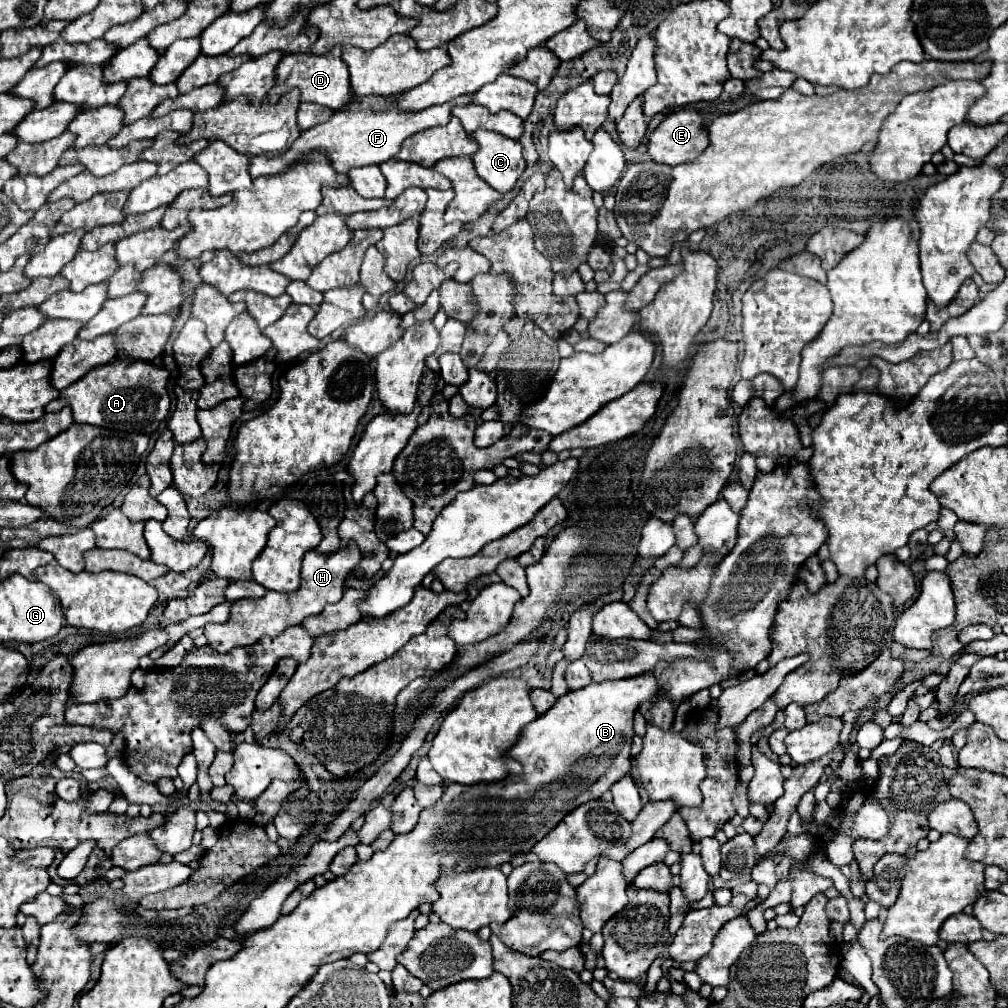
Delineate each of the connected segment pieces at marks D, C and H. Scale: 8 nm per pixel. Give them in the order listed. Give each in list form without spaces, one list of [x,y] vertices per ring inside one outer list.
[[[332,47],[326,55],[310,55],[310,53],[294,53],[284,55],[276,67],[276,83],[268,91],[268,103],[276,103],[280,95],[290,89],[300,91],[302,103],[318,103],[330,109],[338,109],[346,99],[350,99],[350,83],[346,63],[342,61],[342,47]]]
[[[486,129],[474,131],[470,139],[476,141],[480,147],[472,155],[474,171],[478,173],[478,177],[484,179],[498,193],[510,191],[526,169],[522,145]]]
[[[354,541],[348,547],[342,547],[330,555],[318,553],[316,549],[308,551],[302,561],[302,585],[294,593],[280,593],[280,591],[266,591],[260,599],[242,599],[232,603],[232,615],[222,625],[206,625],[206,639],[208,645],[218,653],[228,653],[236,647],[246,647],[256,643],[264,635],[278,635],[290,625],[300,625],[308,615],[318,615],[328,603],[338,603],[344,591],[344,579],[358,563],[362,561],[362,553]]]

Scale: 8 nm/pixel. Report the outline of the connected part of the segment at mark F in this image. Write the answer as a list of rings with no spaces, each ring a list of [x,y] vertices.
[[[464,95],[458,97],[450,103],[438,105],[438,107],[428,107],[426,111],[398,111],[394,105],[386,105],[384,97],[364,97],[362,101],[354,103],[350,111],[336,111],[334,117],[326,123],[320,123],[318,127],[310,127],[308,131],[302,131],[300,137],[292,143],[292,147],[274,159],[262,159],[262,157],[250,157],[248,163],[248,173],[252,179],[260,175],[280,175],[286,173],[288,169],[296,167],[304,155],[308,153],[320,153],[324,155],[332,169],[336,173],[346,173],[350,167],[360,167],[360,165],[372,165],[372,163],[384,163],[388,159],[394,159],[396,153],[400,151],[400,145],[406,137],[412,133],[418,133],[428,127],[436,125],[446,125],[450,119],[450,109],[456,107],[458,103],[470,103],[472,97]]]

